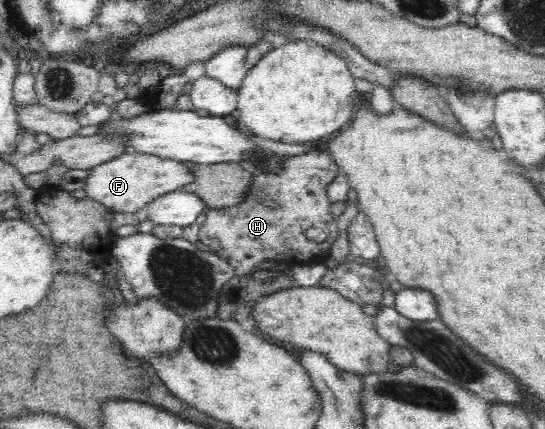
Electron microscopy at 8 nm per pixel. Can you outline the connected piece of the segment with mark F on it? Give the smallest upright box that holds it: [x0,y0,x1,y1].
[83,151,193,213]

